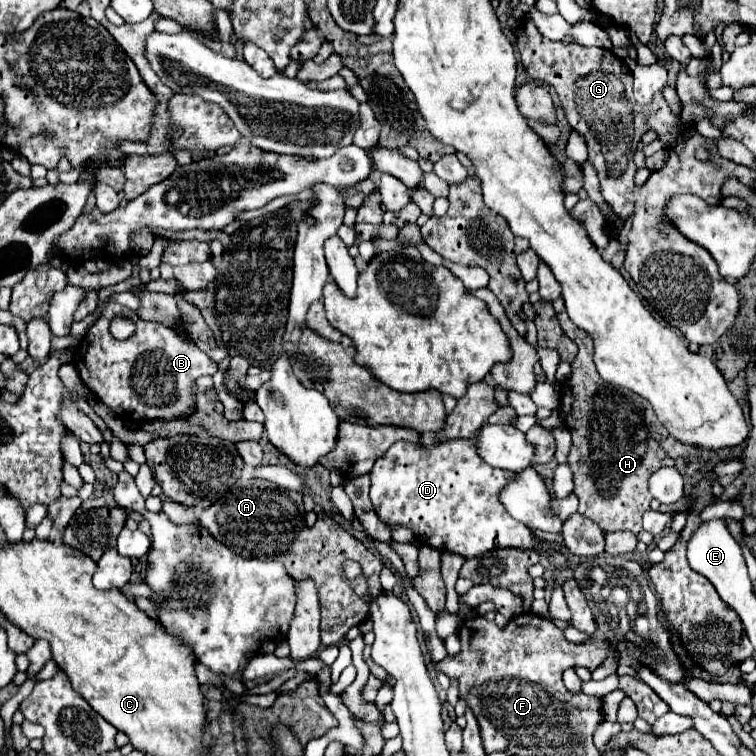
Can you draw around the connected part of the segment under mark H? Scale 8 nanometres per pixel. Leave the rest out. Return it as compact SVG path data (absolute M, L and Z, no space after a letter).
M567 312L557 314L561 328L579 346L579 354L571 364L571 376L561 388L561 406L565 428L573 436L567 464L575 478L575 496L579 498L579 514L593 520L603 532L629 530L635 536L643 532L641 518L649 510L651 494L647 490L649 476L675 462L661 450L649 434L643 420L643 398L625 390L607 386L593 366L593 342L589 334L577 328Z

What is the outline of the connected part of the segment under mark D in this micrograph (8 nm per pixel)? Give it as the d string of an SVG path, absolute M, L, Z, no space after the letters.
M449 440L435 442L431 446L415 446L409 442L395 442L383 456L377 458L371 478L371 500L377 516L389 526L409 526L417 540L427 546L437 546L443 552L457 552L465 558L473 558L493 548L535 548L535 536L531 528L517 522L497 502L497 492L505 482L513 480L513 472L489 466L479 454L475 440Z

